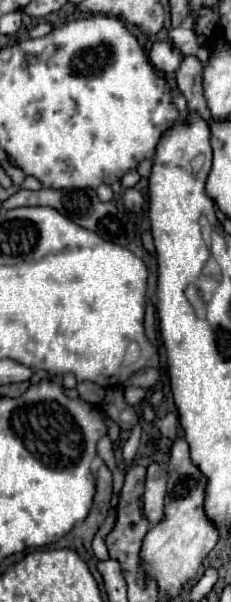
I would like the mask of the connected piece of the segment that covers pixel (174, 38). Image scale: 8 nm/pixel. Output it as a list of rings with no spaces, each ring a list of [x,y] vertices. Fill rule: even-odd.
[[[190,17],[179,27],[171,28],[168,40],[171,45],[175,45],[186,56],[193,55],[199,57],[200,61],[207,61],[210,58],[210,50],[203,50],[197,43],[192,18]]]

